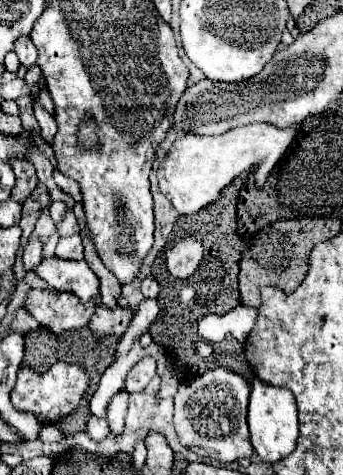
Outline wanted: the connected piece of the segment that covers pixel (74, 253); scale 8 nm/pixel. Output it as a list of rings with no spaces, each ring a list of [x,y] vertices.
[[[78,234],[62,238],[60,244],[58,244],[58,248],[56,248],[56,256],[66,258],[66,260],[82,260],[84,258],[82,238]]]

